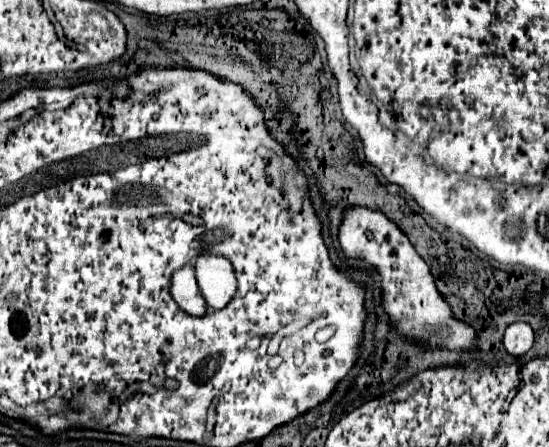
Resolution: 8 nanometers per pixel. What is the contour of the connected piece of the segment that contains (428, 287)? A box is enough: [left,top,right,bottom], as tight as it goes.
[340,207,478,353]

